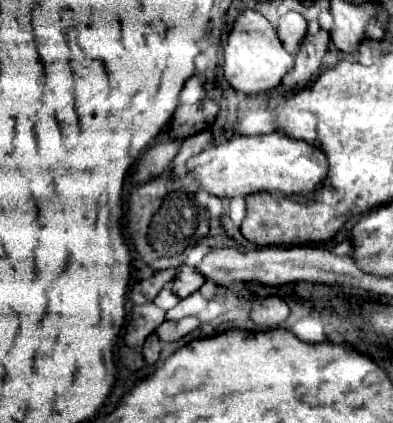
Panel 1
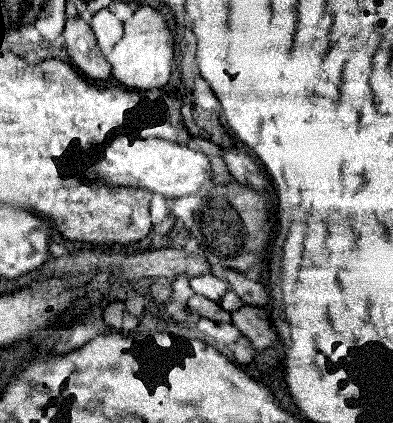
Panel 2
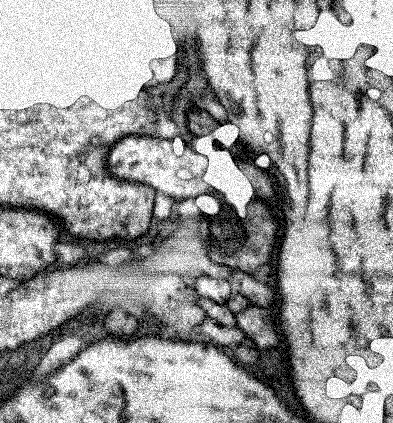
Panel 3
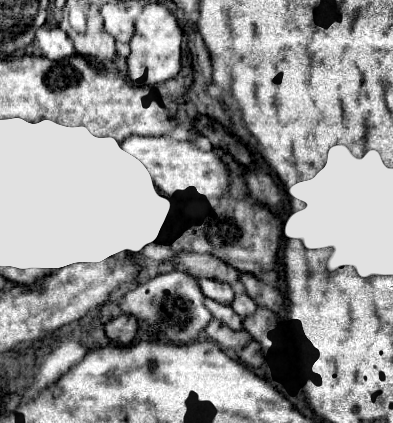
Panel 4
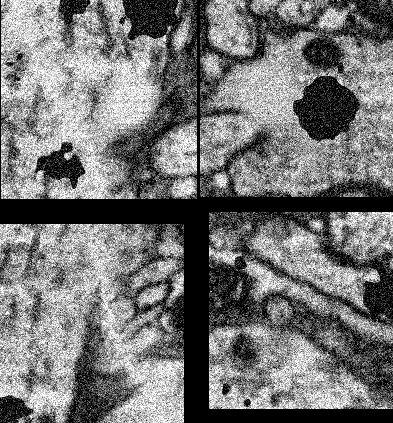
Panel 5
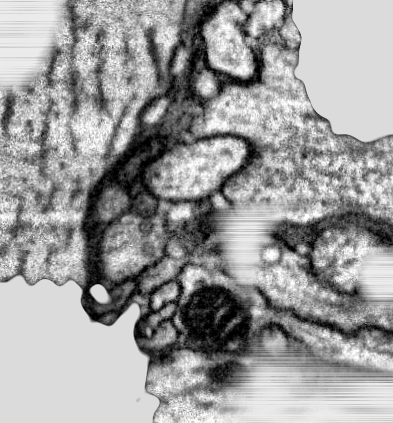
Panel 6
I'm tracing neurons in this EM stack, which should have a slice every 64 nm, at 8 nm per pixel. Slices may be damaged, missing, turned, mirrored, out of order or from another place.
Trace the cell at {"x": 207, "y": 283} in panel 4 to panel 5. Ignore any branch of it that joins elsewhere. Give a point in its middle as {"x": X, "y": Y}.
{"x": 152, "y": 296}

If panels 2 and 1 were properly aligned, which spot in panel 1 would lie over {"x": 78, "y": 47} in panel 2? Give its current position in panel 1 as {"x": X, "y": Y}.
{"x": 314, "y": 47}

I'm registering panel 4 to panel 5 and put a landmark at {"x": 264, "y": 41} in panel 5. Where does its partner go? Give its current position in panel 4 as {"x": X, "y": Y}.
{"x": 126, "y": 65}

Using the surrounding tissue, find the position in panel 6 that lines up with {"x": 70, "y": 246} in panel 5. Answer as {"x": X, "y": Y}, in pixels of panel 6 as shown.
{"x": 75, "y": 225}

